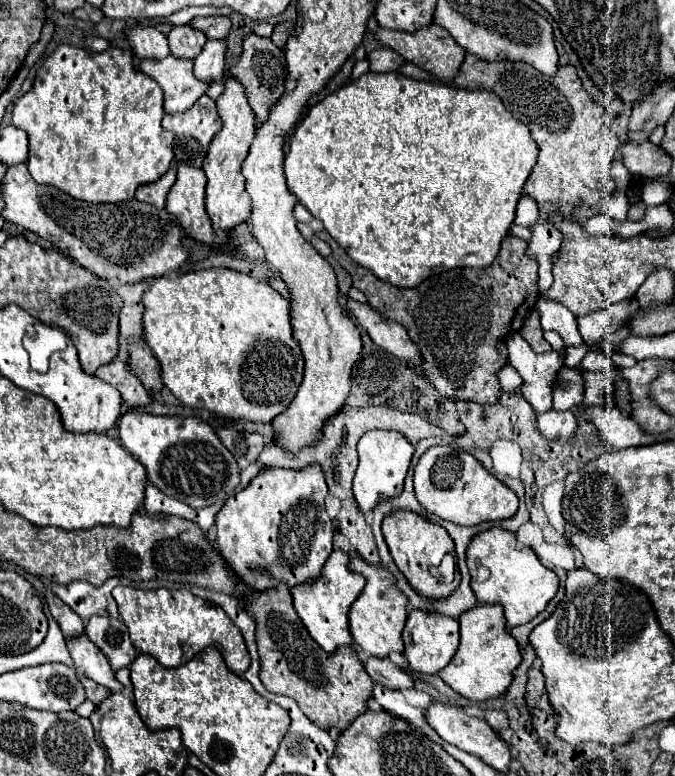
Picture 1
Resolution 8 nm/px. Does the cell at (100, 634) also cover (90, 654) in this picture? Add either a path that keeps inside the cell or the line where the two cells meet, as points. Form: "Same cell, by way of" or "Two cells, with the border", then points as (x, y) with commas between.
Two cells, with the border (84, 634), (86, 634), (88, 636), (88, 639), (91, 639), (100, 648), (100, 651), (104, 653), (104, 655), (109, 659), (109, 664), (116, 670)

